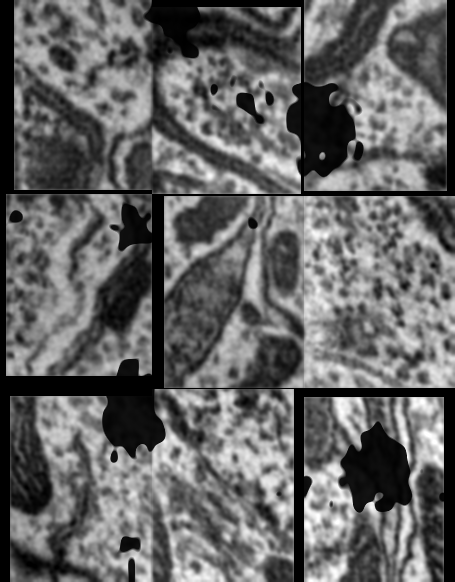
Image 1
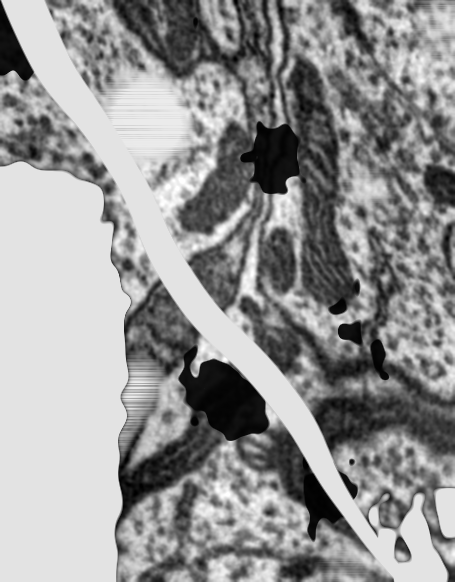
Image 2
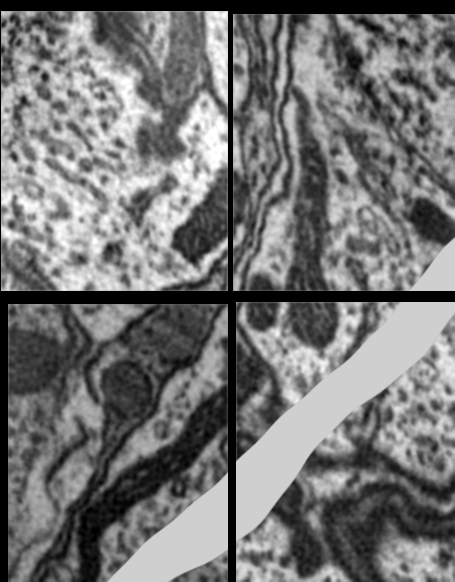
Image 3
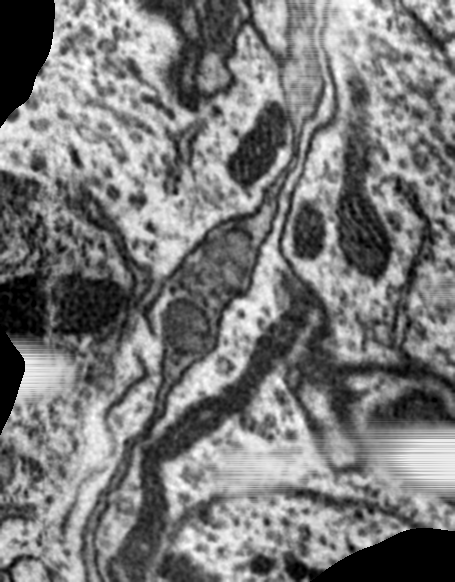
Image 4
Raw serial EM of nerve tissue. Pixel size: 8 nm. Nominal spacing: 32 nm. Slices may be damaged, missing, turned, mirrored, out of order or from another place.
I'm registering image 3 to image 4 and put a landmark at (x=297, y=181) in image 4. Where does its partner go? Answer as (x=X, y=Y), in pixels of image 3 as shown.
(x=250, y=258)

